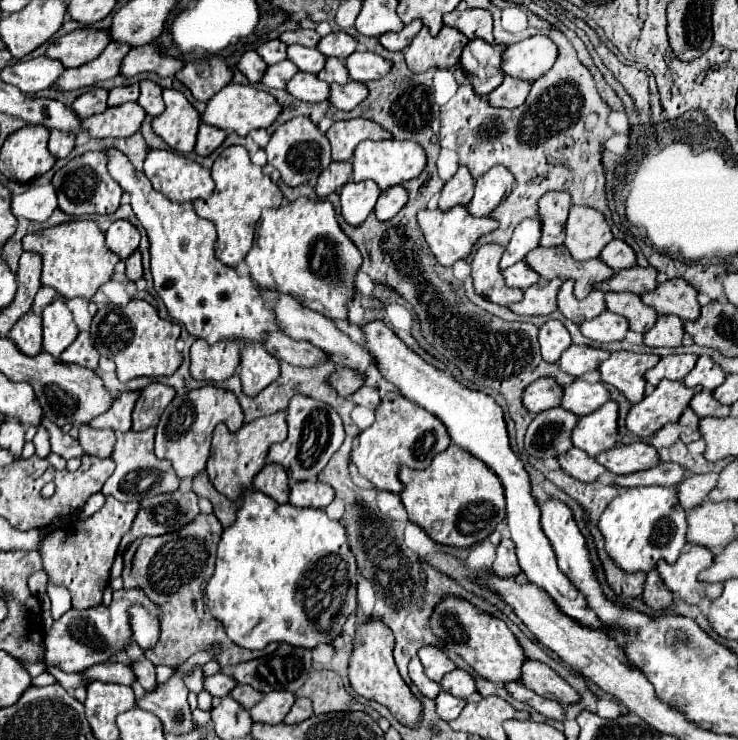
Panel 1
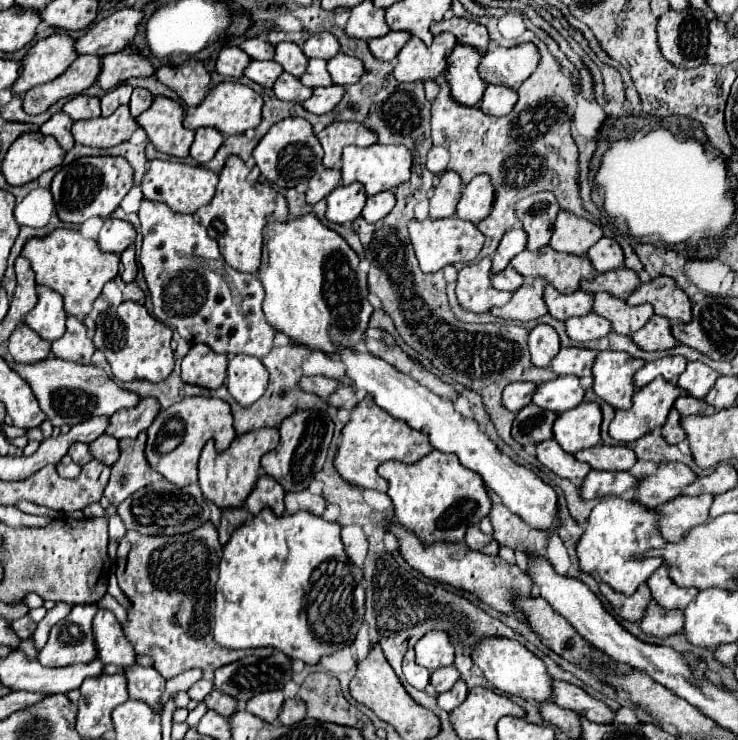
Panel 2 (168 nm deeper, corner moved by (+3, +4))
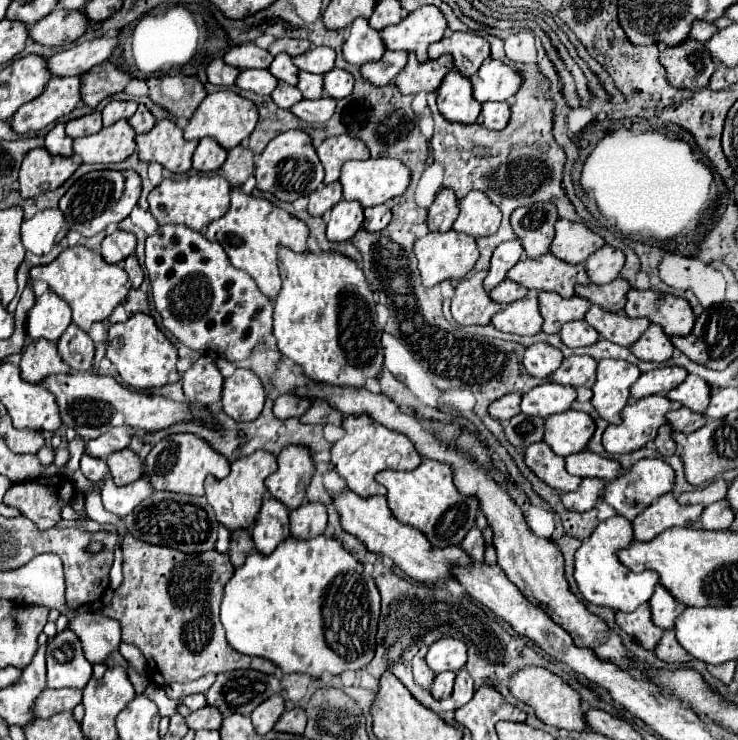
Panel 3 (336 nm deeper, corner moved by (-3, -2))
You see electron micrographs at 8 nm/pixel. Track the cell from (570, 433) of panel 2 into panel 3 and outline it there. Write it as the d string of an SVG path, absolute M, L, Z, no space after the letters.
M566 410L546 418L544 442L558 454L570 456L588 448L596 430L594 420L586 412Z

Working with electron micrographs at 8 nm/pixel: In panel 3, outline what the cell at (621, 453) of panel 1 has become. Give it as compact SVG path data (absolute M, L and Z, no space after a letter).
M584 450L578 454L566 456L566 470L580 478L600 478L600 480L616 480L622 476L622 464L614 458L598 456L592 450Z

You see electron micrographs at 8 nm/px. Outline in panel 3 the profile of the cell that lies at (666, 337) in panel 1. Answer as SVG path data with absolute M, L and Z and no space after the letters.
M650 324L650 328L638 338L638 342L630 348L638 360L650 360L650 362L666 362L672 358L672 342L670 338L658 328L658 324Z

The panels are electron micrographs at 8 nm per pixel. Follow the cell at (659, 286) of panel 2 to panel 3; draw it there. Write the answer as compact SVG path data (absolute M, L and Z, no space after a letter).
M630 290L626 294L628 302L624 312L630 318L650 318L652 324L660 324L668 336L678 334L686 336L692 332L694 326L694 312L688 300L672 296L672 294L658 294L652 290Z

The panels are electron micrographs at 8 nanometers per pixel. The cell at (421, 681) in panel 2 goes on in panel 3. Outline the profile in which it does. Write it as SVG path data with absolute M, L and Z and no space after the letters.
M422 646L418 650L418 654L412 658L412 674L414 674L414 682L426 690L430 690L432 680L434 680L434 672L428 668L424 656L428 652L428 646Z

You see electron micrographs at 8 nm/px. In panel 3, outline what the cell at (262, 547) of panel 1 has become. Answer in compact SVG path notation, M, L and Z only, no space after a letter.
M324 534L298 540L286 538L272 554L252 550L246 562L234 570L222 598L222 624L228 644L248 656L272 660L282 672L306 672L312 678L324 672L342 674L344 670L360 670L366 666L376 648L376 626L380 614L380 594L374 582L362 580L362 564L344 550L342 542Z

